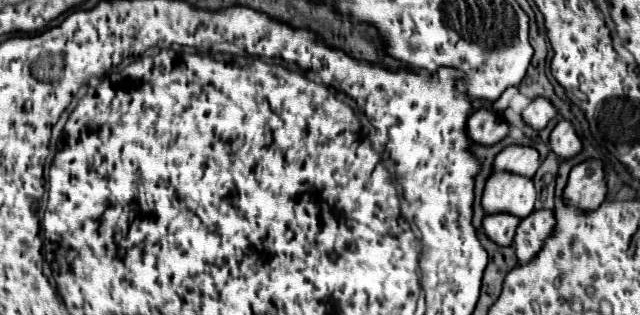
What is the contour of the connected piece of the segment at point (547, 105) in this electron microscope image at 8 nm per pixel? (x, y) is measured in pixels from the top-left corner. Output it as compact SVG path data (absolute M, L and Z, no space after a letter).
M538 97L534 99L528 107L522 109L522 119L528 127L532 127L534 131L542 131L552 119L556 117L556 109L554 105L544 99L544 97Z

